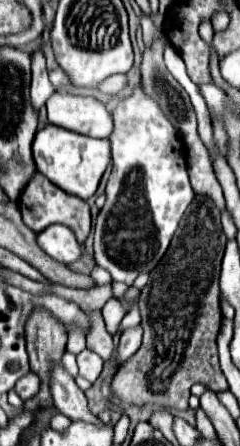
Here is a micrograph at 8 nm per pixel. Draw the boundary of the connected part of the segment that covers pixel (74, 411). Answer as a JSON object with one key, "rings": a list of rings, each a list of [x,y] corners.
{"rings":[[[61,364],[53,366],[51,372],[53,380],[51,380],[51,394],[53,394],[53,404],[55,408],[65,414],[69,420],[81,420],[87,424],[95,424],[101,426],[103,422],[99,420],[99,416],[95,416],[89,406],[87,406],[87,398],[85,394],[79,390],[79,386],[75,384],[75,380],[63,370]]]}

